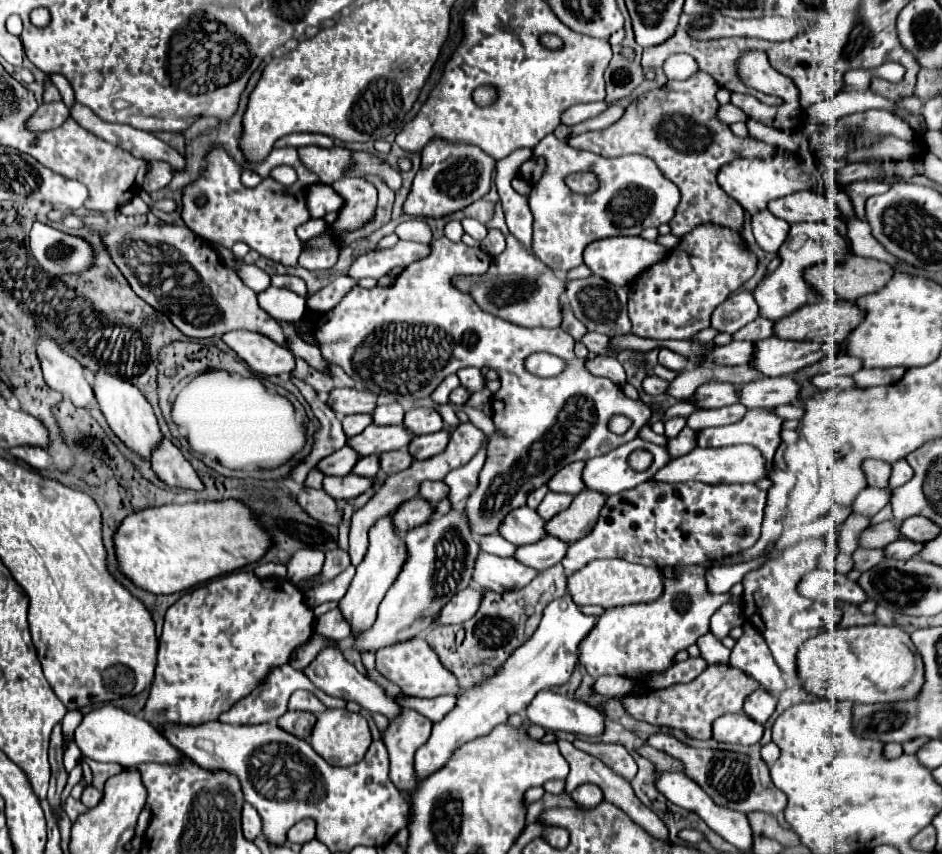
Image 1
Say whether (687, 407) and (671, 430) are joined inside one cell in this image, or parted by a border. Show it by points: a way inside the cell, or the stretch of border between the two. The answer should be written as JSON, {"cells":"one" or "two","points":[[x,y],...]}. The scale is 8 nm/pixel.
{"cells":"two","points":[[664,423],[665,420],[670,420],[671,418],[675,418],[675,416],[683,416],[684,418],[687,418]]}

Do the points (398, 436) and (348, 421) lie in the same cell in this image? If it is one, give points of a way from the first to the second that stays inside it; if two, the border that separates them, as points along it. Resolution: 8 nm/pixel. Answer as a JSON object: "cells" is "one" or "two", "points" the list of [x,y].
{"cells":"two","points":[[348,438],[361,434],[367,426],[371,426],[374,423]]}

